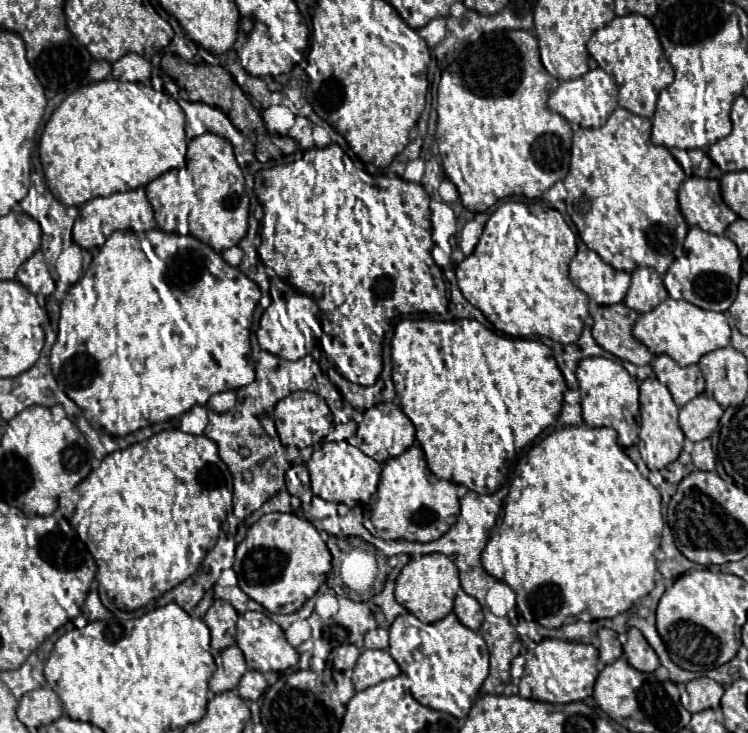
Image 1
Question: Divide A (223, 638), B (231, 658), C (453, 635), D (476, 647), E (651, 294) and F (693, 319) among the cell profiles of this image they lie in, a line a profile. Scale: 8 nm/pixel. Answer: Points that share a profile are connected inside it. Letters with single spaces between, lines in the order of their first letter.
A
B
C D
E
F

